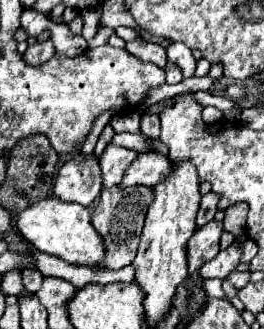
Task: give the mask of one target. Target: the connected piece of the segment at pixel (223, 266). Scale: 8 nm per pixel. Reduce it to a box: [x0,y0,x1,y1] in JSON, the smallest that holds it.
[199,241,241,279]

